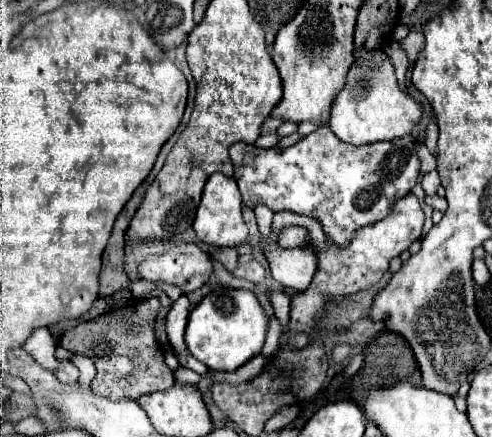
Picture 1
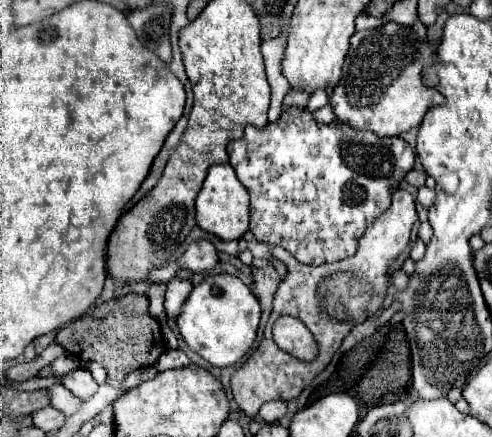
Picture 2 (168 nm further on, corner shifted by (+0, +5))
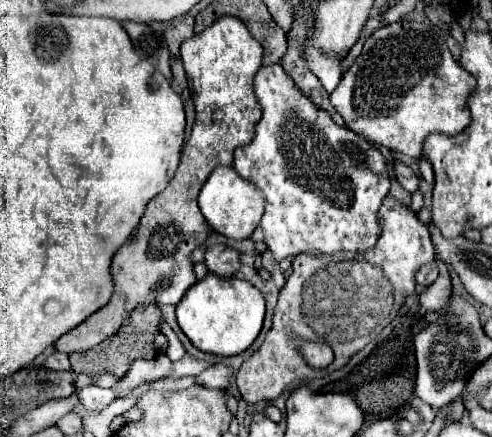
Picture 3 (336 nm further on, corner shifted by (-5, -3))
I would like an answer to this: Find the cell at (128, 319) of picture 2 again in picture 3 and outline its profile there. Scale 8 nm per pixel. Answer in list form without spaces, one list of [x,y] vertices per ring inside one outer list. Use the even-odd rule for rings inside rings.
[[[148,304],[144,308],[136,308],[130,318],[126,320],[126,324],[120,328],[118,334],[114,334],[112,338],[104,340],[102,344],[84,350],[84,352],[72,352],[70,354],[70,362],[72,362],[72,370],[76,374],[84,372],[84,374],[114,374],[114,376],[124,376],[130,368],[130,364],[134,360],[152,360],[156,358],[156,348],[154,348],[154,338],[160,332],[160,324],[162,324],[162,312],[156,304]]]

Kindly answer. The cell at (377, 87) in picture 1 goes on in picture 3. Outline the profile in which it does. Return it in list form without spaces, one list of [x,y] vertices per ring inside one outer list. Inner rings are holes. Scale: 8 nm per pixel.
[[[398,20],[390,26],[376,30],[362,48],[362,54],[346,70],[338,88],[330,94],[330,102],[344,118],[346,126],[394,152],[422,158],[424,140],[438,132],[444,136],[460,134],[470,124],[468,96],[476,90],[476,80],[466,72],[450,54],[440,30],[430,24]]]

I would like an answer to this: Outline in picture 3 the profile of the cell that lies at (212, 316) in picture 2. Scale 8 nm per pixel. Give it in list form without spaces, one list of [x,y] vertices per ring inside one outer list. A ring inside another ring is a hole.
[[[208,272],[202,280],[194,282],[188,292],[182,296],[182,300],[176,306],[176,318],[182,328],[182,332],[190,338],[190,342],[200,348],[202,352],[212,352],[216,356],[234,356],[244,352],[258,336],[264,320],[264,298],[258,288],[254,288],[250,282],[240,278],[220,278]]]

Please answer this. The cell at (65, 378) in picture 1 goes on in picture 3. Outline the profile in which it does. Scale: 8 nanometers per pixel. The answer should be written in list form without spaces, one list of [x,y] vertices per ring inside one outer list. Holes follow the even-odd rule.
[[[88,386],[88,388],[82,388],[78,390],[78,396],[80,396],[80,402],[82,406],[88,410],[88,412],[100,412],[104,408],[110,406],[110,402],[114,400],[114,392],[108,390],[108,388],[98,388],[98,386]]]

